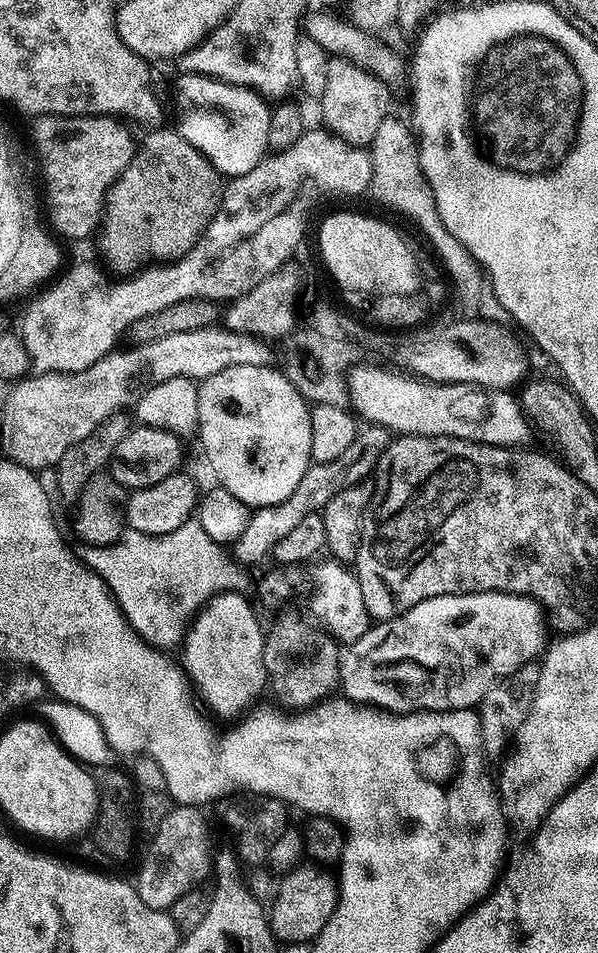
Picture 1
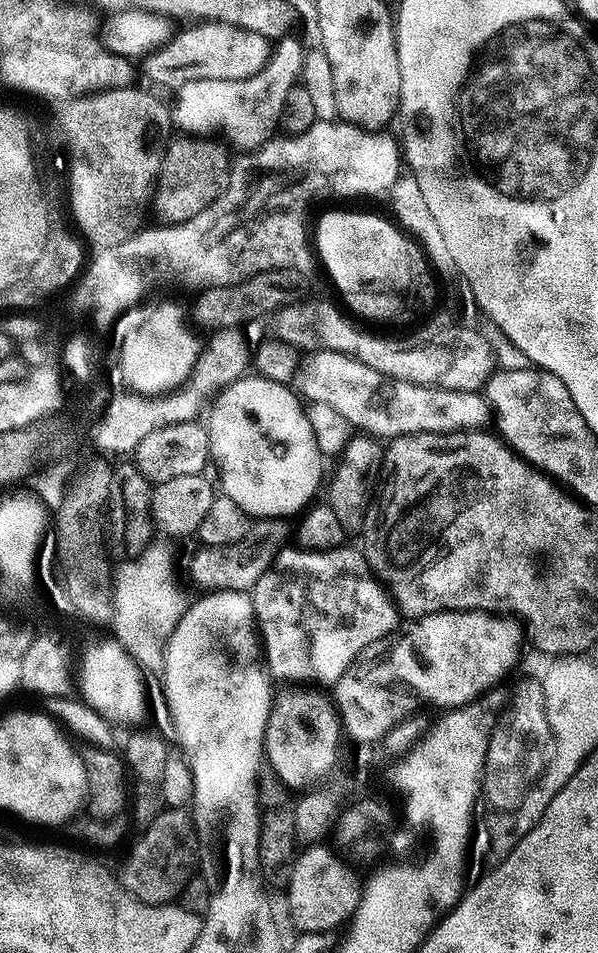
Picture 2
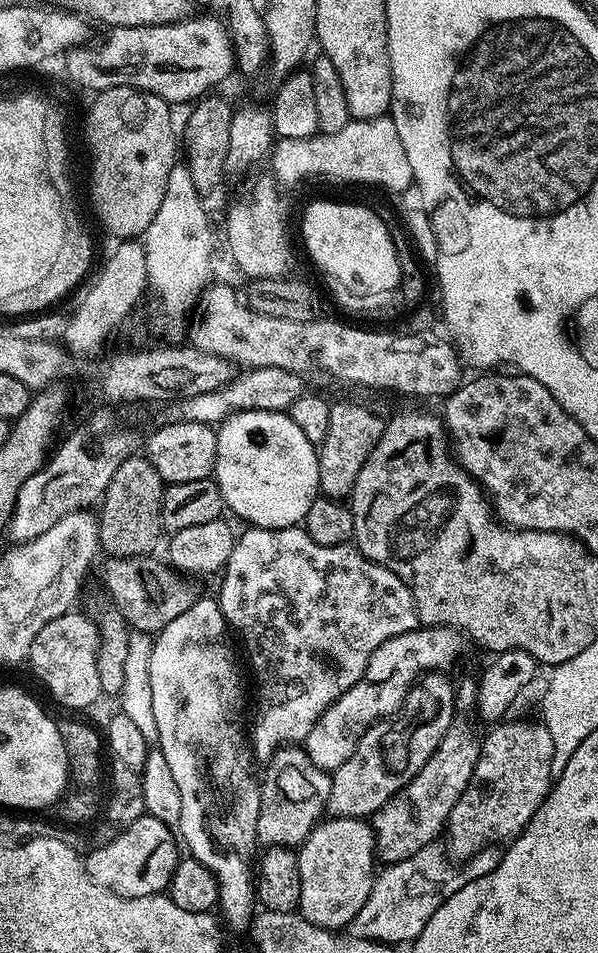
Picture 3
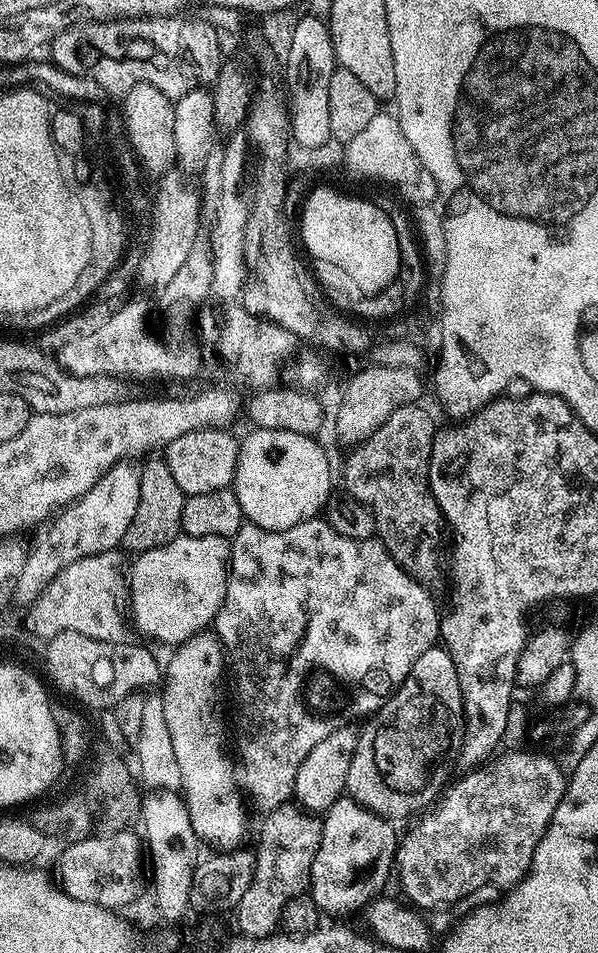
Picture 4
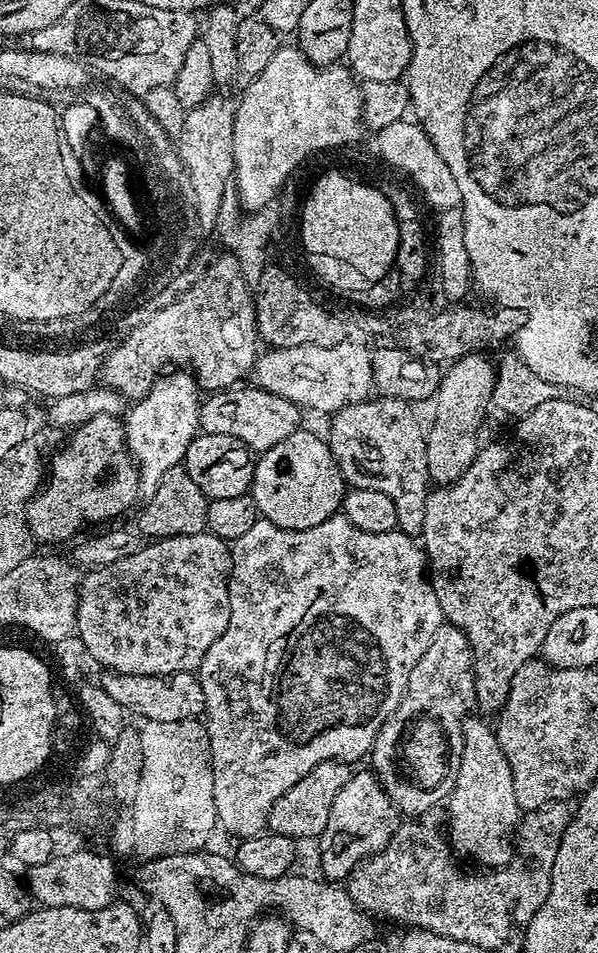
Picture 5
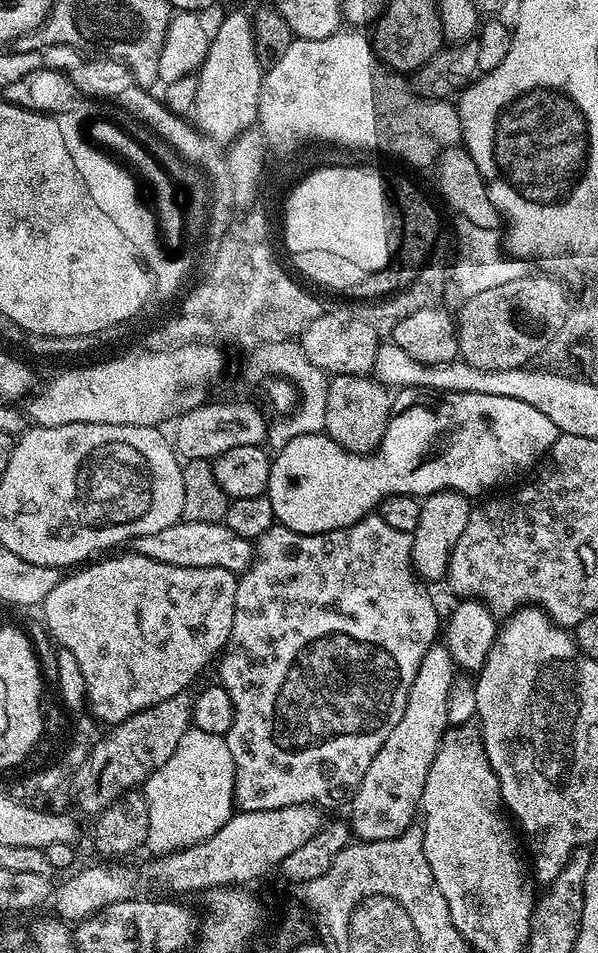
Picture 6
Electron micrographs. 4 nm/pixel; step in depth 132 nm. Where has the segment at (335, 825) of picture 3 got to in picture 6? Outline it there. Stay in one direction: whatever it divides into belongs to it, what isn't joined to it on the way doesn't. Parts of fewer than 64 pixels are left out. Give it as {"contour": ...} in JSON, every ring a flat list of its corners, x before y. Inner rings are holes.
{"contour":[[437,642,426,650,418,674,410,686,408,705,390,738,374,754,370,770,362,778,356,795,350,801,352,820,350,832,357,841,385,840,413,827,418,816,424,783,436,752,440,737,448,731,448,691,452,688,454,665,443,643]]}

